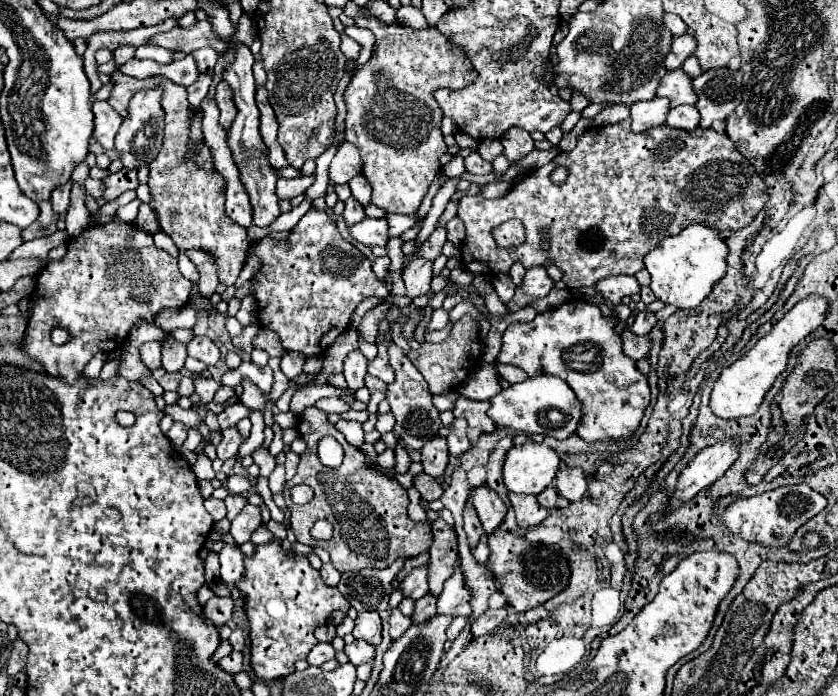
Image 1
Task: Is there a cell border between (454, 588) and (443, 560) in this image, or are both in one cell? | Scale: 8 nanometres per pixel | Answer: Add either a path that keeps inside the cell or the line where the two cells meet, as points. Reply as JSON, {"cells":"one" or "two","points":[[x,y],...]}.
{"cells":"two","points":[[437,597],[442,593],[444,584],[454,575],[455,569],[457,568],[458,564]]}

